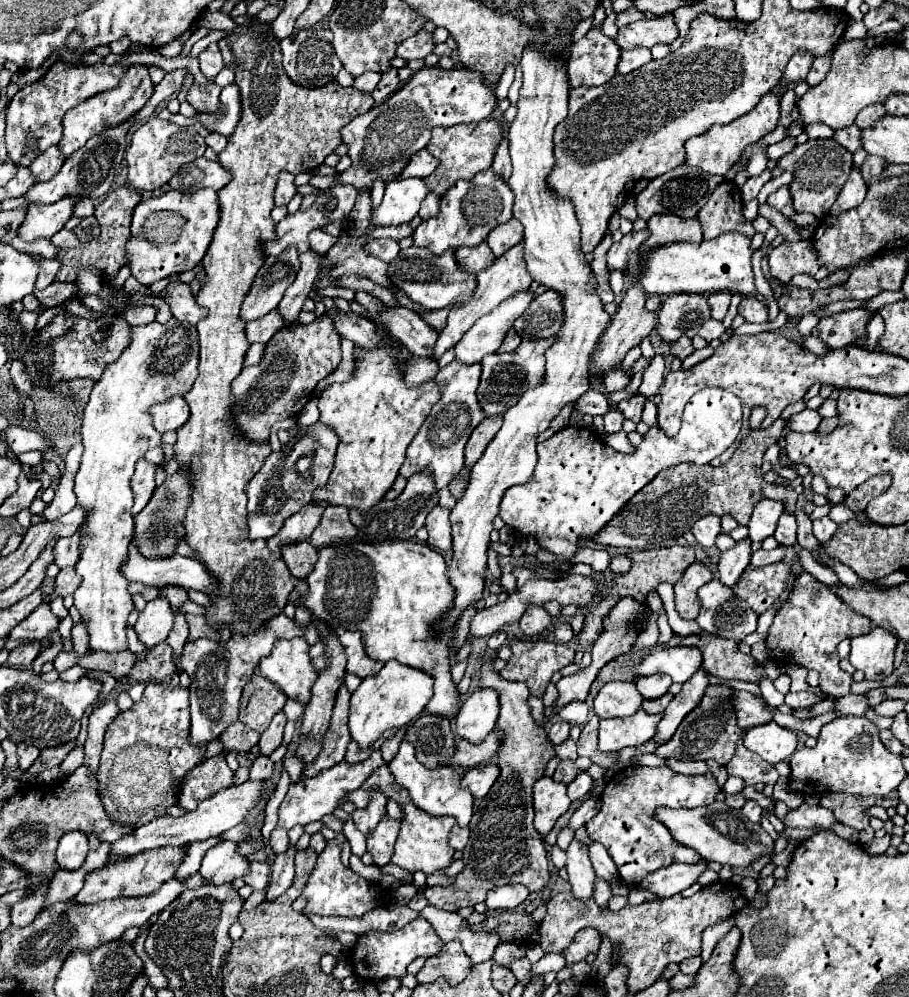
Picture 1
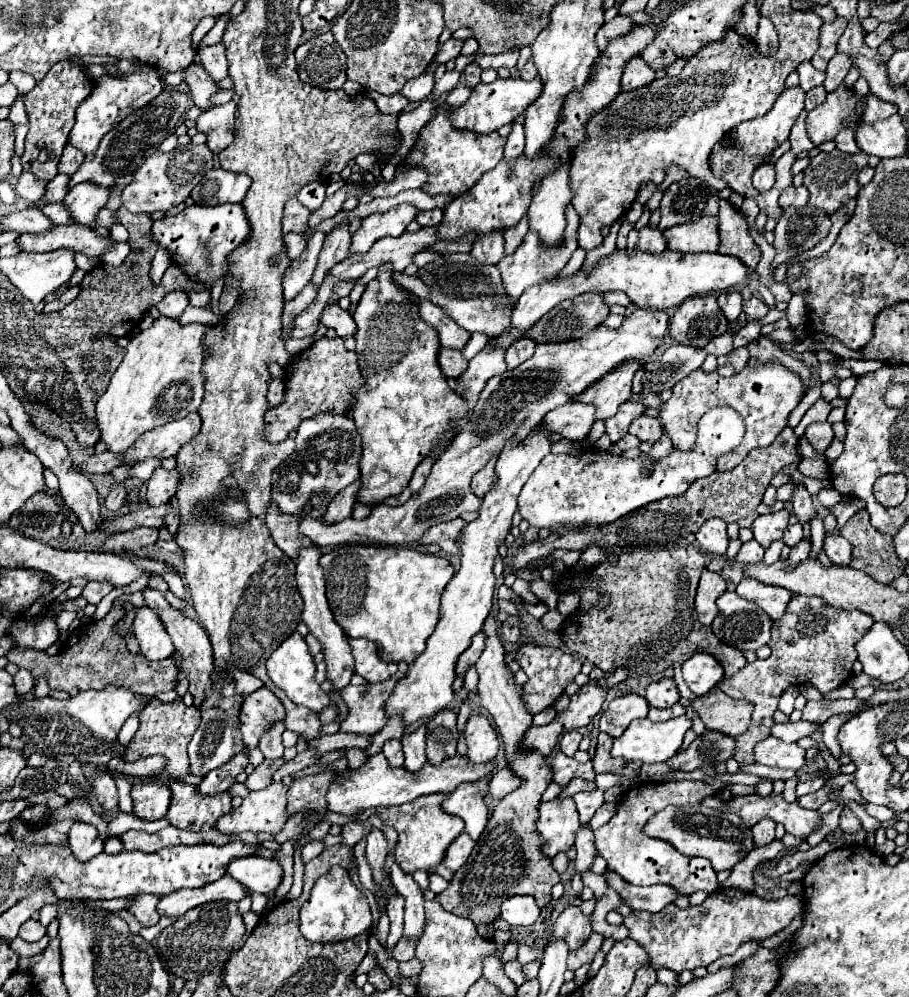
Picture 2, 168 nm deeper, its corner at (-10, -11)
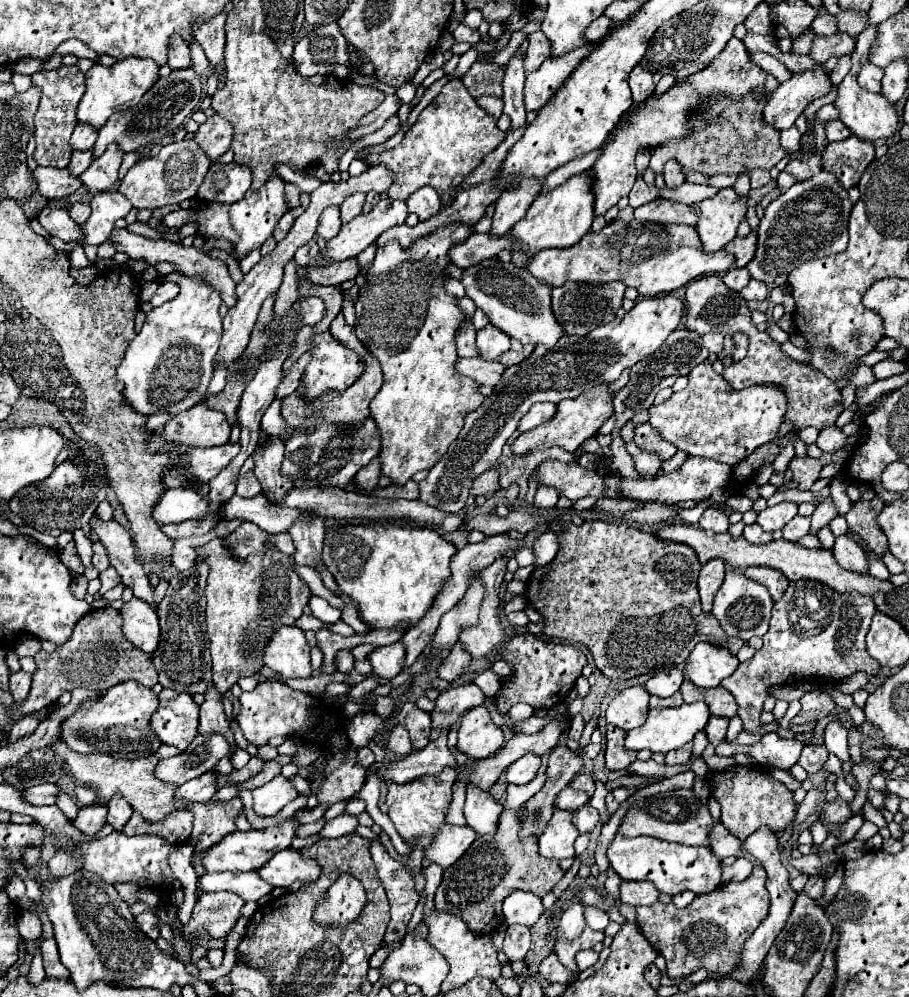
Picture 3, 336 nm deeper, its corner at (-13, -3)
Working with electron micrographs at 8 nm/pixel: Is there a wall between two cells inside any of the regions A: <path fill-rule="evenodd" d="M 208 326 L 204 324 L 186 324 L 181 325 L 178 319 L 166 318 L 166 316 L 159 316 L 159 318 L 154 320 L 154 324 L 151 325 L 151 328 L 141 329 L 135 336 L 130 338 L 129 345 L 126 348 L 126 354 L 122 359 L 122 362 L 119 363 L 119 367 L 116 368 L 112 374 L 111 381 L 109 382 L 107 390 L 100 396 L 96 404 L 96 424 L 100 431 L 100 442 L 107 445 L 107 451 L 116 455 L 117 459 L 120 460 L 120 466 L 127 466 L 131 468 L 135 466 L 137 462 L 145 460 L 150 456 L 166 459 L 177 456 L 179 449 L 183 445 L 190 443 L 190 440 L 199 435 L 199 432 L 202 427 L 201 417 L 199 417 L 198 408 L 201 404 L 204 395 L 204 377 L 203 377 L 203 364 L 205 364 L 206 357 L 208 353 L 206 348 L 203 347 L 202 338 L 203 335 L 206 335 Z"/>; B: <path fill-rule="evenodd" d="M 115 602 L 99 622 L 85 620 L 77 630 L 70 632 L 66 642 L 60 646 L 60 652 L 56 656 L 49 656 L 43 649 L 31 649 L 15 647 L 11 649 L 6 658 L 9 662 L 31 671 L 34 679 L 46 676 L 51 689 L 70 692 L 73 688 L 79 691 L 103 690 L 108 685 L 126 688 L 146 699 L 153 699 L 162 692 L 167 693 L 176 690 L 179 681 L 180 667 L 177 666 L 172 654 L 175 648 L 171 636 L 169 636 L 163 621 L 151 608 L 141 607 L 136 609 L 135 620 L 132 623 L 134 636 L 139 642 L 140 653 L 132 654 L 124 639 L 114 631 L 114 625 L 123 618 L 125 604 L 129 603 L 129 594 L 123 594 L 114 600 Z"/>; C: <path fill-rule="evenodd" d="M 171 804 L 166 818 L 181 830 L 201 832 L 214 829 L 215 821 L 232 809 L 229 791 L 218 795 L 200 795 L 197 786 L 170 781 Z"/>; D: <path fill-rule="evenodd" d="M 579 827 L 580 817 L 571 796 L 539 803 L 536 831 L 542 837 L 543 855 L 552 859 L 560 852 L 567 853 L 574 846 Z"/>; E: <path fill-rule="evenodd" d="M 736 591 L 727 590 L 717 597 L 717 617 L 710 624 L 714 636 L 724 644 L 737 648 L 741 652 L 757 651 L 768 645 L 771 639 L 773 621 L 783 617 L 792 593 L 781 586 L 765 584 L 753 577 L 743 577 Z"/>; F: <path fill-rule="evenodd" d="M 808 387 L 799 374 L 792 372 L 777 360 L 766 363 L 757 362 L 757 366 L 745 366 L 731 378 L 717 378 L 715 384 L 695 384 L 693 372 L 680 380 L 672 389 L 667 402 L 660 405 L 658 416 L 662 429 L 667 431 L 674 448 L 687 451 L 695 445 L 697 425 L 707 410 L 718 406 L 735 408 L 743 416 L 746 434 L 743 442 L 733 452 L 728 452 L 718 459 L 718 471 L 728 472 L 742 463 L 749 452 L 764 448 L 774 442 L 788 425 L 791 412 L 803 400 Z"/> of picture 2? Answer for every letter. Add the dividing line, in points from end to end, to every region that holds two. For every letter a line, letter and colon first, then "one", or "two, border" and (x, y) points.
A: two, border (197, 411), (190, 411), (182, 417), (145, 431), (125, 455), (127, 460), (136, 462)
B: two, border (139, 654), (150, 660), (171, 657)
C: one
D: one
E: two, border (735, 593), (753, 601), (772, 621)
F: one

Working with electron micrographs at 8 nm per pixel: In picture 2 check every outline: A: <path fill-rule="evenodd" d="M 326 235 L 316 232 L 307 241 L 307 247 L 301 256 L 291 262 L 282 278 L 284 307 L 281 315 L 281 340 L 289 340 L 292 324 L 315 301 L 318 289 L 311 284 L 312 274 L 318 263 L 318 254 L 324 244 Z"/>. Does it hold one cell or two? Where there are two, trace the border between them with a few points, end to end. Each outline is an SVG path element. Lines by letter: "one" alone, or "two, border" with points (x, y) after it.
A: two, border (309, 280), (293, 299), (284, 302)

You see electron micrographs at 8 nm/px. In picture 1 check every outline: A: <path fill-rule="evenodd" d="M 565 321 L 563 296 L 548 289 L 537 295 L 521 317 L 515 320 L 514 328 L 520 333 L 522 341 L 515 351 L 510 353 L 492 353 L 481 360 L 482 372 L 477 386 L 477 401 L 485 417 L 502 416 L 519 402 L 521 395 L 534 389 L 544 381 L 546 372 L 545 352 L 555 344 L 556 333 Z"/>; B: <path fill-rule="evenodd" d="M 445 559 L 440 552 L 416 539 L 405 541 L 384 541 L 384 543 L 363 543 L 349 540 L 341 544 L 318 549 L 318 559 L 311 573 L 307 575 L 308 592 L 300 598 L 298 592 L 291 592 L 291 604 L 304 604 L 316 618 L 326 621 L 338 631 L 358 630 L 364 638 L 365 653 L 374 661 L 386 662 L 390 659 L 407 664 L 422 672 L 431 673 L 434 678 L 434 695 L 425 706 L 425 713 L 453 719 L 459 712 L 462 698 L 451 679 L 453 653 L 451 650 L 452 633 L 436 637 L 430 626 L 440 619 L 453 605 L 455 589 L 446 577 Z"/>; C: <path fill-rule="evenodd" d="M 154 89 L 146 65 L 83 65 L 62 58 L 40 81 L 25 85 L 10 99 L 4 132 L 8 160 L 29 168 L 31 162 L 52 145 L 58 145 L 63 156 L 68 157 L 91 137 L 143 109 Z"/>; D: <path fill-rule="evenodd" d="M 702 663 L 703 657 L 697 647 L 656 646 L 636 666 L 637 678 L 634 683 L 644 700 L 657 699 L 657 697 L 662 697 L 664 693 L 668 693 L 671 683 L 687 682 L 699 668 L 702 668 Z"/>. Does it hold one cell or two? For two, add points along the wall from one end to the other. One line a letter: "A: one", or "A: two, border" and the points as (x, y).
A: two, border (555, 336), (538, 338), (522, 339)
B: one
C: two, border (127, 67), (113, 88), (97, 92), (73, 106), (62, 117), (61, 136), (58, 144)
D: two, border (637, 677), (665, 673), (674, 682)

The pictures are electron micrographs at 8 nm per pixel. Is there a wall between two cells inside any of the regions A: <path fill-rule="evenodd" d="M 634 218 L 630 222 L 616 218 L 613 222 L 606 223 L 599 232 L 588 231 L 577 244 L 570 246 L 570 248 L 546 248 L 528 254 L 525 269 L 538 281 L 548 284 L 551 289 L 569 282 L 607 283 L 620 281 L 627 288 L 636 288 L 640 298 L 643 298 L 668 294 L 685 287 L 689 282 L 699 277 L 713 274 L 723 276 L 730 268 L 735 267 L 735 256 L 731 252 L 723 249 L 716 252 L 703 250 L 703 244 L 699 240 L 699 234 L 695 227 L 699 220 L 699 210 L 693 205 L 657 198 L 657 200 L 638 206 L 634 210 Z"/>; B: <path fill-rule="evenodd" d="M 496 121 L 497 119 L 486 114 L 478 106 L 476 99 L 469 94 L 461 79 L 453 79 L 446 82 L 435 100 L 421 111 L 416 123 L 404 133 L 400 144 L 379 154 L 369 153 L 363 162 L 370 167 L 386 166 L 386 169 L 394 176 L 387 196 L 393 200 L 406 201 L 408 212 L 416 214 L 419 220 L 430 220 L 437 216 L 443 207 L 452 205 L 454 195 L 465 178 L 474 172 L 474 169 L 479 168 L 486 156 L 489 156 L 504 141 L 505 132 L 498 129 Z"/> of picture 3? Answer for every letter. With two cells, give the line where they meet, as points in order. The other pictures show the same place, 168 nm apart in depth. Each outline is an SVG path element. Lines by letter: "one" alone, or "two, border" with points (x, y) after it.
A: two, border (634, 219), (664, 223), (694, 225)
B: two, border (406, 200), (416, 189), (429, 185), (440, 196), (443, 206)

